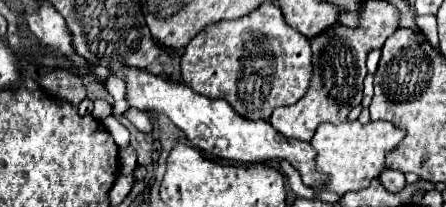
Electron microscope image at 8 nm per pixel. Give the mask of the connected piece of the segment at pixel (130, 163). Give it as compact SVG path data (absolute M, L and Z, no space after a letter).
M132 146L119 150L119 172L122 174L132 174L137 166L136 151Z

